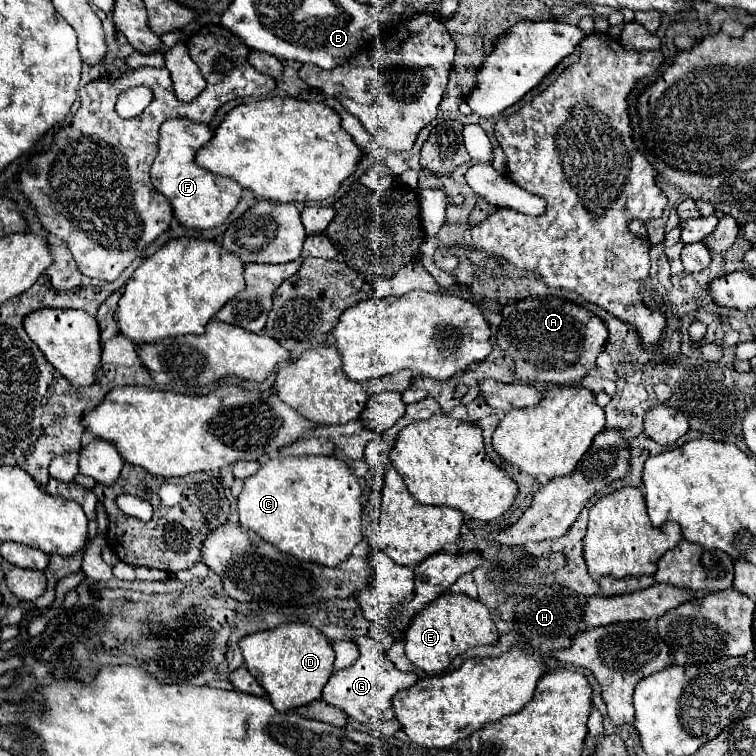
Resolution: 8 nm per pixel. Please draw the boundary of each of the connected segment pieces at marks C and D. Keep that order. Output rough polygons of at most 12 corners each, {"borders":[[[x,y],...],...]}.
{"borders":[[[335,455],[273,457],[241,525],[337,567],[365,537],[362,489]],[[309,623],[245,635],[245,667],[281,713],[319,699],[331,643]]]}

